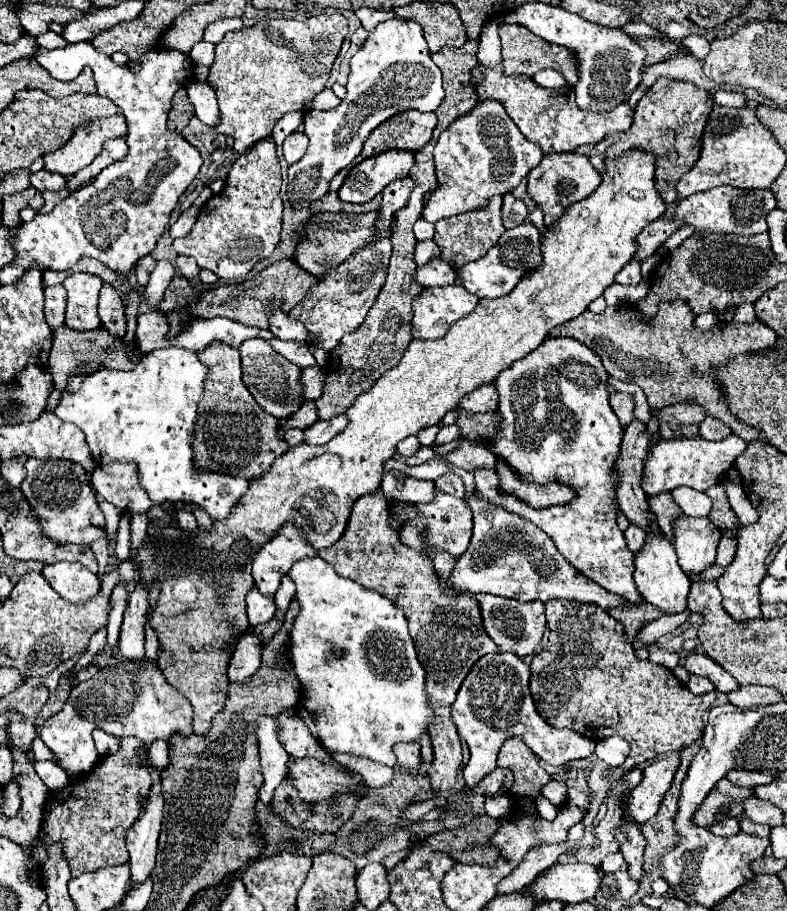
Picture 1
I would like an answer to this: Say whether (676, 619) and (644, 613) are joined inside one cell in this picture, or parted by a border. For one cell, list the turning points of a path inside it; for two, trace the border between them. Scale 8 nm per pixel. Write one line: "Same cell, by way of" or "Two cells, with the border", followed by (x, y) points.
Two cells, with the border (636, 638), (639, 631), (646, 624), (649, 624), (650, 622), (657, 620), (659, 617), (667, 615)

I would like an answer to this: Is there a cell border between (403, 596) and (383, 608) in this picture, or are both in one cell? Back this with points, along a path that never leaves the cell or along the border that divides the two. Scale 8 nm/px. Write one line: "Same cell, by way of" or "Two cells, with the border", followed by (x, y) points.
Two cells, with the border (354, 582), (368, 590), (375, 590), (382, 594), (382, 596), (387, 596), (399, 609), (402, 609), (412, 638)

